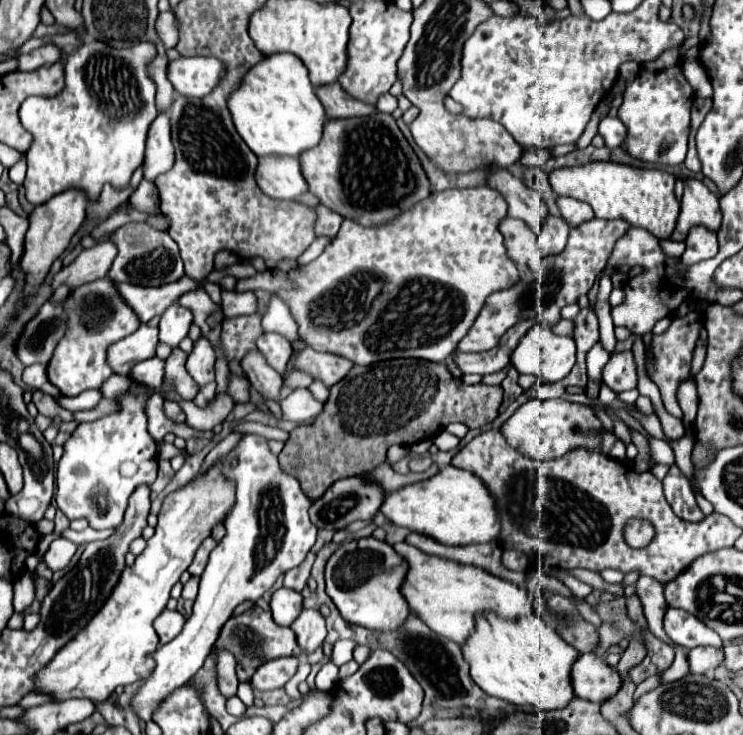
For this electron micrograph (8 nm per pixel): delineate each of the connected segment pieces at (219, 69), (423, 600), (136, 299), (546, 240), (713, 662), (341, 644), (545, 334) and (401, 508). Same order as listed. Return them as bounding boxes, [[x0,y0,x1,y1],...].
[[167,56,223,98],[393,542,533,642],[117,276,199,324],[537,216,569,258],[689,646,723,674],[331,640,357,666],[511,324,575,382],[381,466,499,546]]

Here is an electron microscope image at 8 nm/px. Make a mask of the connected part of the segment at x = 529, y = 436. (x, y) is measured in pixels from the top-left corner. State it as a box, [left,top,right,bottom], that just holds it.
[501,398,603,462]

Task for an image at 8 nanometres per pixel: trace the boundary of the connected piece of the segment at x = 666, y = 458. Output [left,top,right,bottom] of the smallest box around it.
[649,438,675,466]

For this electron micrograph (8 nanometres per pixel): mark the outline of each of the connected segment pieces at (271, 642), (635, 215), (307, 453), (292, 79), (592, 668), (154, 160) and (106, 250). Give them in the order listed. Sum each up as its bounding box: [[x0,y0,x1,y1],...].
[[209,606,301,672],[549,162,679,240],[279,358,503,500],[227,52,327,158],[571,652,621,702],[143,114,173,182],[53,240,117,288]]

